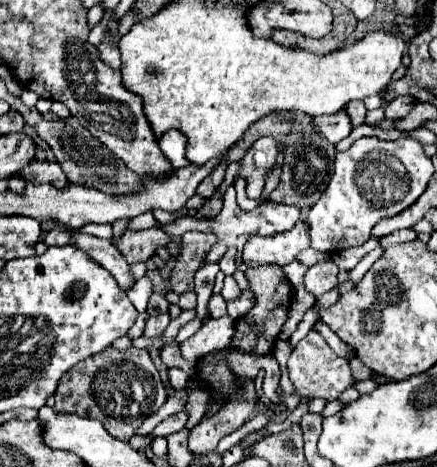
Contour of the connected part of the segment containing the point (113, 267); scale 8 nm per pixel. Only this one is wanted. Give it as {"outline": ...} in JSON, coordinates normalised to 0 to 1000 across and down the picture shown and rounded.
{"outline":[[[176,493],[176,497],[162,501],[158,522],[181,531],[181,535],[190,535],[204,552],[213,552],[222,565],[245,574],[263,591],[263,600],[277,612],[277,621],[291,621],[304,608],[304,595],[300,595],[300,582],[295,582],[295,565],[277,552],[277,540],[249,514],[217,510],[208,501],[190,501],[190,497]]]}

